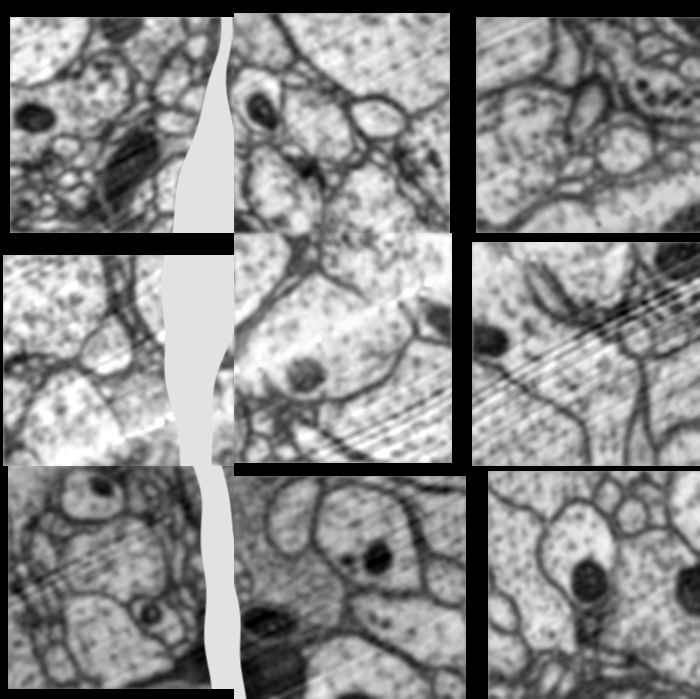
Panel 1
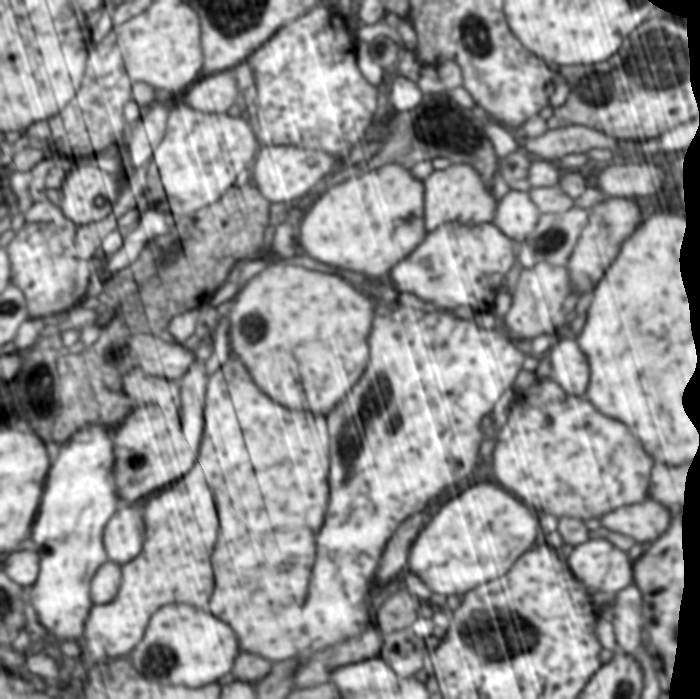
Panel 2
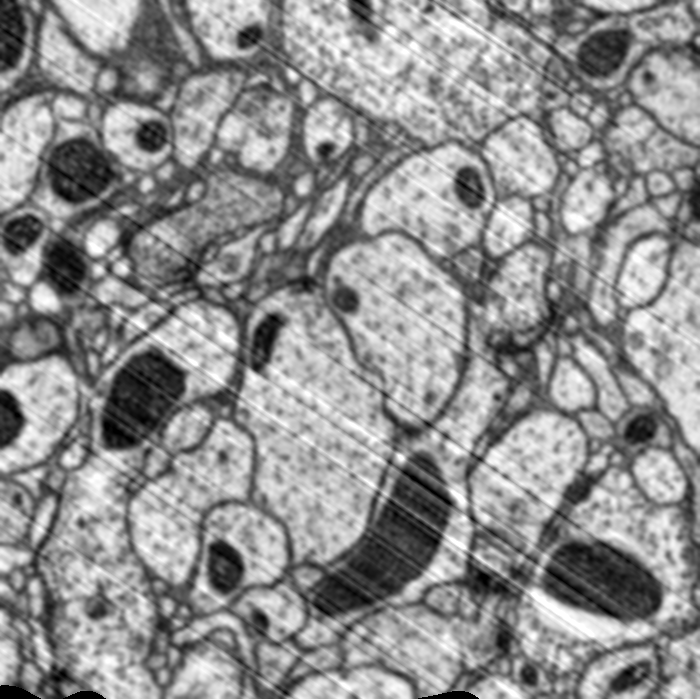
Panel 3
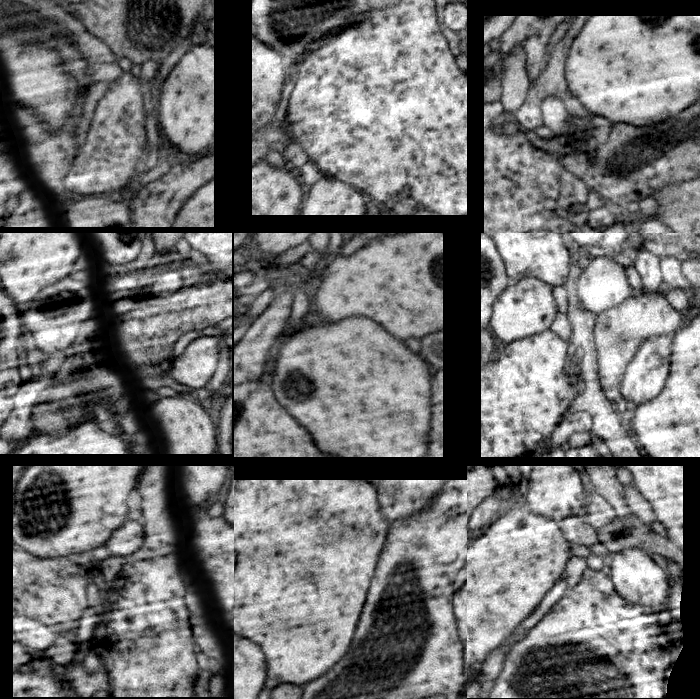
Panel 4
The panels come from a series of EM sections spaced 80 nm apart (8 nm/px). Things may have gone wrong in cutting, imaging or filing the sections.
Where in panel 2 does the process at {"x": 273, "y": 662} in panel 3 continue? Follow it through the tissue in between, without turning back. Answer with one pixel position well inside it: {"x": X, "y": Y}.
{"x": 276, "y": 685}

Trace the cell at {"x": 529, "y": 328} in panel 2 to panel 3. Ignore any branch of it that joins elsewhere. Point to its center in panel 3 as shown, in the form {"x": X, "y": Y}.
{"x": 642, "y": 221}

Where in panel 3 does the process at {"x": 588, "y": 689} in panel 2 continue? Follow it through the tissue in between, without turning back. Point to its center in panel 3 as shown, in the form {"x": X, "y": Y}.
{"x": 626, "y": 676}

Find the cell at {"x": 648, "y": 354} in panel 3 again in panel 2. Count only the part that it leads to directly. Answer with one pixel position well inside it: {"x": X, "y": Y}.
{"x": 661, "y": 324}

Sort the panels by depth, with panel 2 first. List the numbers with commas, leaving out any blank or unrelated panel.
2, 1, 4, 3

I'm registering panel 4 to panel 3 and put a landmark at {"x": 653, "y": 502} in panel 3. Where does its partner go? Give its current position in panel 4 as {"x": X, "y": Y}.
{"x": 634, "y": 598}

